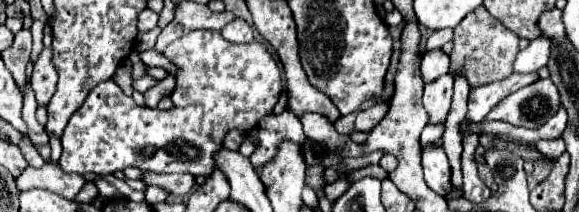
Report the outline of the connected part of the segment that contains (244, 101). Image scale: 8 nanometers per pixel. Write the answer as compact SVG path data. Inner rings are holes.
M194 30L174 44L166 46L162 52L174 66L176 66L176 90L172 92L172 110L158 110L158 108L140 108L134 104L130 96L126 96L120 86L112 80L96 84L84 104L70 116L64 134L62 134L62 156L58 160L60 168L70 174L114 174L116 170L124 170L128 166L148 170L154 174L212 174L214 172L214 158L212 154L222 148L222 140L228 130L236 128L240 132L248 132L258 126L262 116L272 114L280 92L282 92L282 78L280 68L276 66L274 58L266 52L266 48L258 42L252 44L230 44L222 40L220 32L210 30Z

